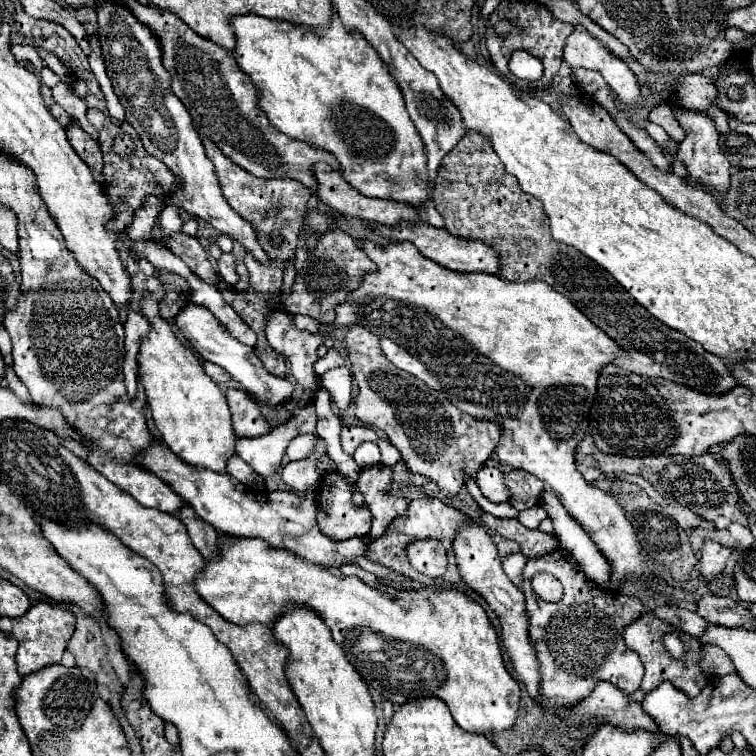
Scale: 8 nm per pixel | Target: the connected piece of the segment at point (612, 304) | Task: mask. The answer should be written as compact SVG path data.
M471 130L467 138L443 158L435 178L433 204L453 236L481 240L499 254L501 278L517 282L545 280L567 296L593 324L627 350L627 358L615 360L619 368L645 378L671 380L703 394L727 394L739 384L723 358L707 354L703 346L691 342L685 334L651 318L651 314L647 314L647 310L643 310L607 270L579 250L555 242L543 204L519 190L515 176L505 170L491 142L481 132Z

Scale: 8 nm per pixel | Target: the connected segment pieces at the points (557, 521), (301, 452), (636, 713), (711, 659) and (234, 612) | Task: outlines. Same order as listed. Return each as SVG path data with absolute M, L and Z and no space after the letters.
M543 492L539 496L539 502L545 508L545 512L549 514L549 518L553 520L555 532L559 536L559 544L567 552L575 554L575 558L579 558L579 566L583 566L583 572L599 586L605 586L607 582L611 582L609 560L603 556L603 552L597 548L597 544L587 536L587 532L567 514L567 510L559 502L559 498L555 494Z
M301 434L299 438L295 438L289 446L287 446L287 456L289 460L301 460L307 458L313 450L315 450L315 434Z
M599 682L599 686L595 686L591 692L591 698L585 704L581 702L573 710L571 718L587 718L587 714L603 714L609 724L621 726L625 730L645 728L659 732L655 722L643 714L641 704L637 704L633 698L627 698L625 694L619 694L619 690L607 682Z
M703 646L703 670L707 674L713 672L713 676L725 676L735 672L731 658L717 646Z
M225 536L225 540L219 542L219 558L205 564L205 570L199 574L199 578L195 578L195 590L225 620L239 626L247 626L249 622L273 624L283 614L283 606L287 604L311 608L323 618L333 634L333 640L343 648L347 660L355 666L367 686L379 690L393 704L401 706L409 700L427 696L441 698L449 706L453 720L465 732L475 734L507 730L517 718L519 684L509 676L503 664L497 632L491 626L485 610L461 590L415 590L393 588L385 584L381 588L373 588L359 578L341 574L335 566L317 566L291 554L289 550L271 546L263 548L263 540L233 536Z

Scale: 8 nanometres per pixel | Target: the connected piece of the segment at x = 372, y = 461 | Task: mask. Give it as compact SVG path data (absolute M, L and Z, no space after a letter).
M363 442L359 448L355 450L353 458L360 468L366 468L380 463L381 454L377 444L373 442Z

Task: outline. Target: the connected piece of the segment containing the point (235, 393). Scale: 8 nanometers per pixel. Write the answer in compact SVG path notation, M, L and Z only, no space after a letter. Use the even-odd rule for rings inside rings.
M227 388L225 398L229 402L233 432L237 438L255 438L269 432L269 422L263 418L255 400L239 388Z

